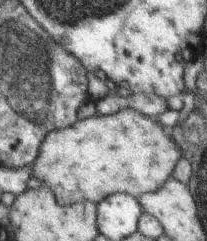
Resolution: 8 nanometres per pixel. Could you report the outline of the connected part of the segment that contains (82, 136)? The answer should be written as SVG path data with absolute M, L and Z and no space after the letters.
M132 108L120 110L120 112L113 115L94 115L93 117L88 117L83 120L77 120L72 126L52 130L52 132L49 132L46 135L42 144L40 144L39 155L36 157L36 160L33 161L32 174L34 174L36 178L40 178L40 182L42 182L42 184L46 184L46 186L62 186L60 190L64 190L64 192L66 192L66 194L64 194L64 198L68 198L70 202L79 203L80 201L92 201L95 205L97 205L105 198L108 198L108 196L114 196L115 194L129 194L130 196L134 196L134 198L138 198L143 194L160 190L160 188L164 186L164 182L173 176L176 164L182 160L182 150L178 148L178 142L174 142L174 140L172 140L172 134L170 131L171 129L168 129L157 122L157 119L152 119L150 116L146 116L146 114L138 112L138 110L132 110Z

